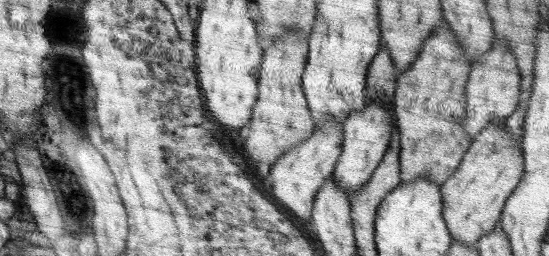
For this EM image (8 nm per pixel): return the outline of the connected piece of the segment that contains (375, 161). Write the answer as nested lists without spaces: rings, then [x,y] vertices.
[[[371,101],[359,111],[351,111],[344,122],[344,134],[341,155],[335,165],[332,176],[337,187],[345,189],[347,195],[353,195],[353,191],[361,189],[361,185],[369,181],[369,177],[381,163],[388,150],[391,134],[393,134],[393,113],[391,107],[387,107],[383,101]]]

